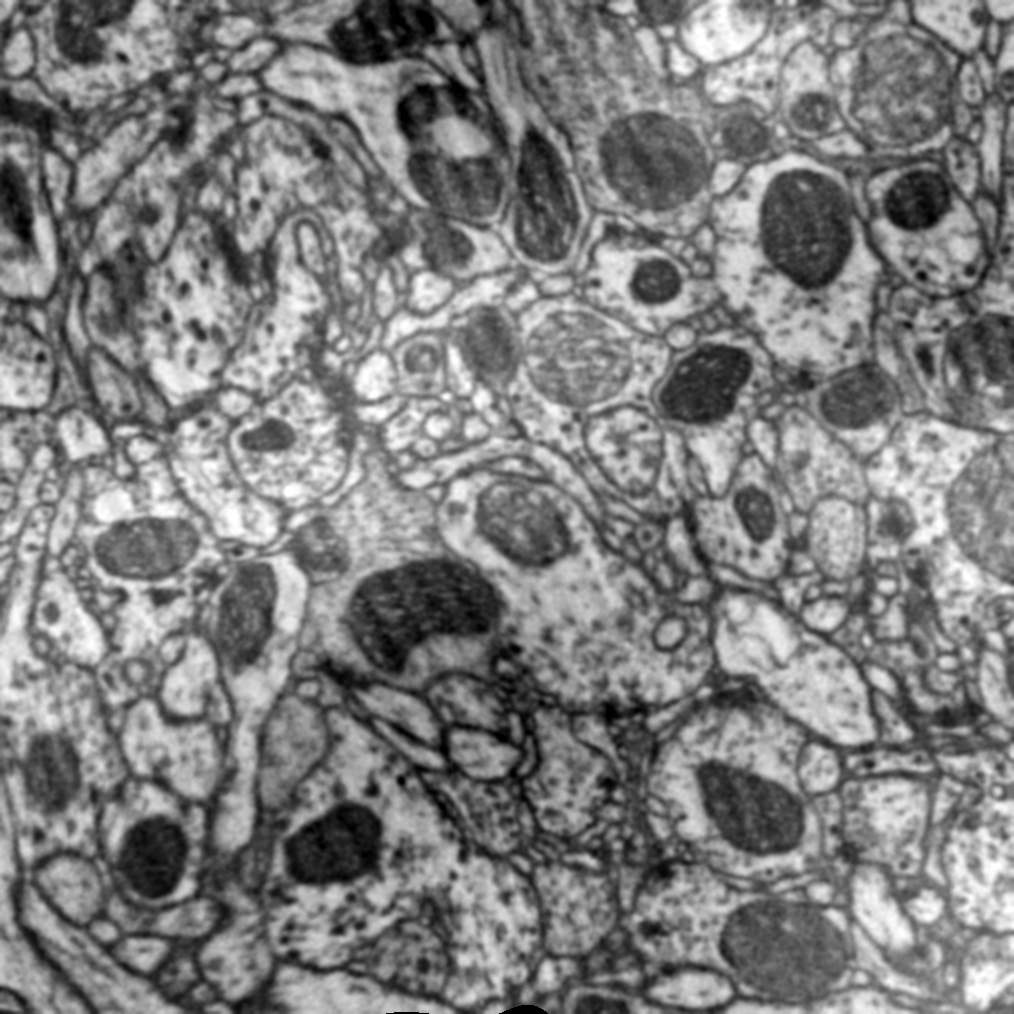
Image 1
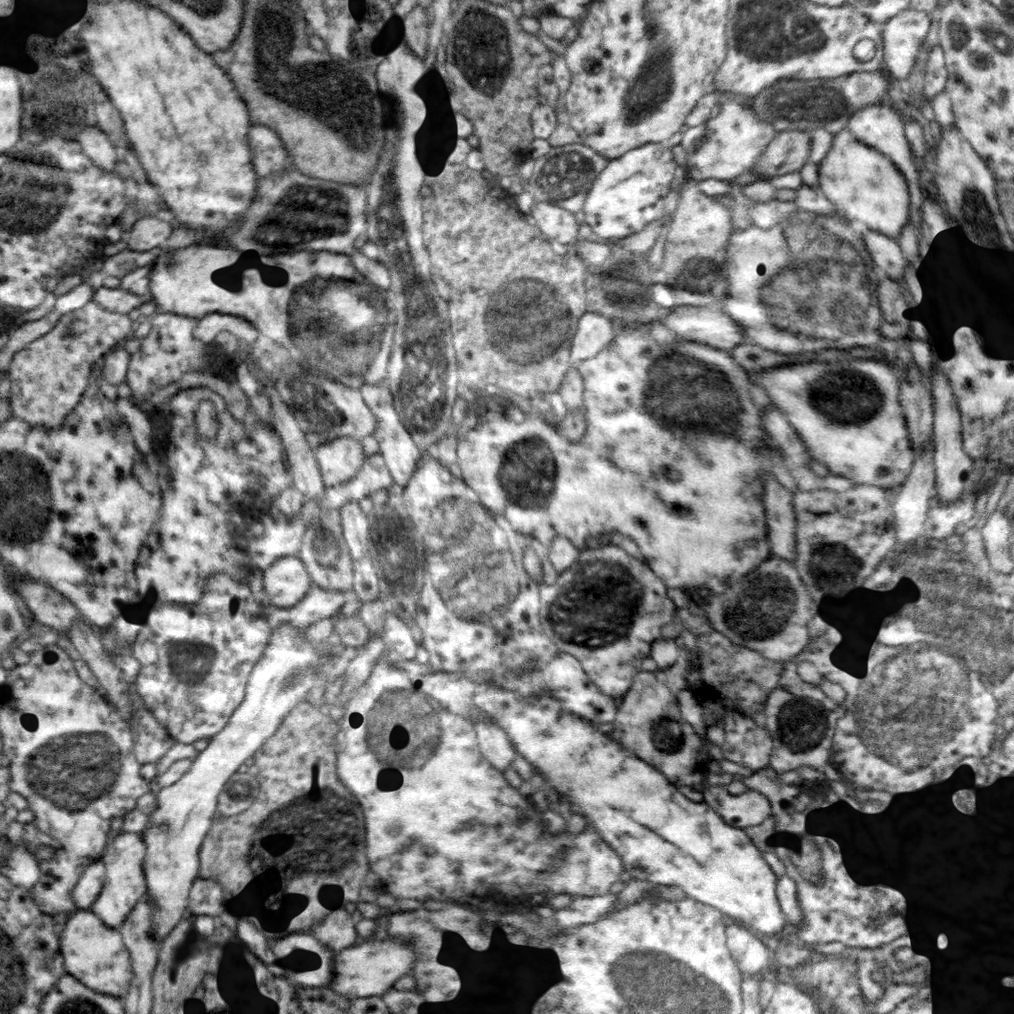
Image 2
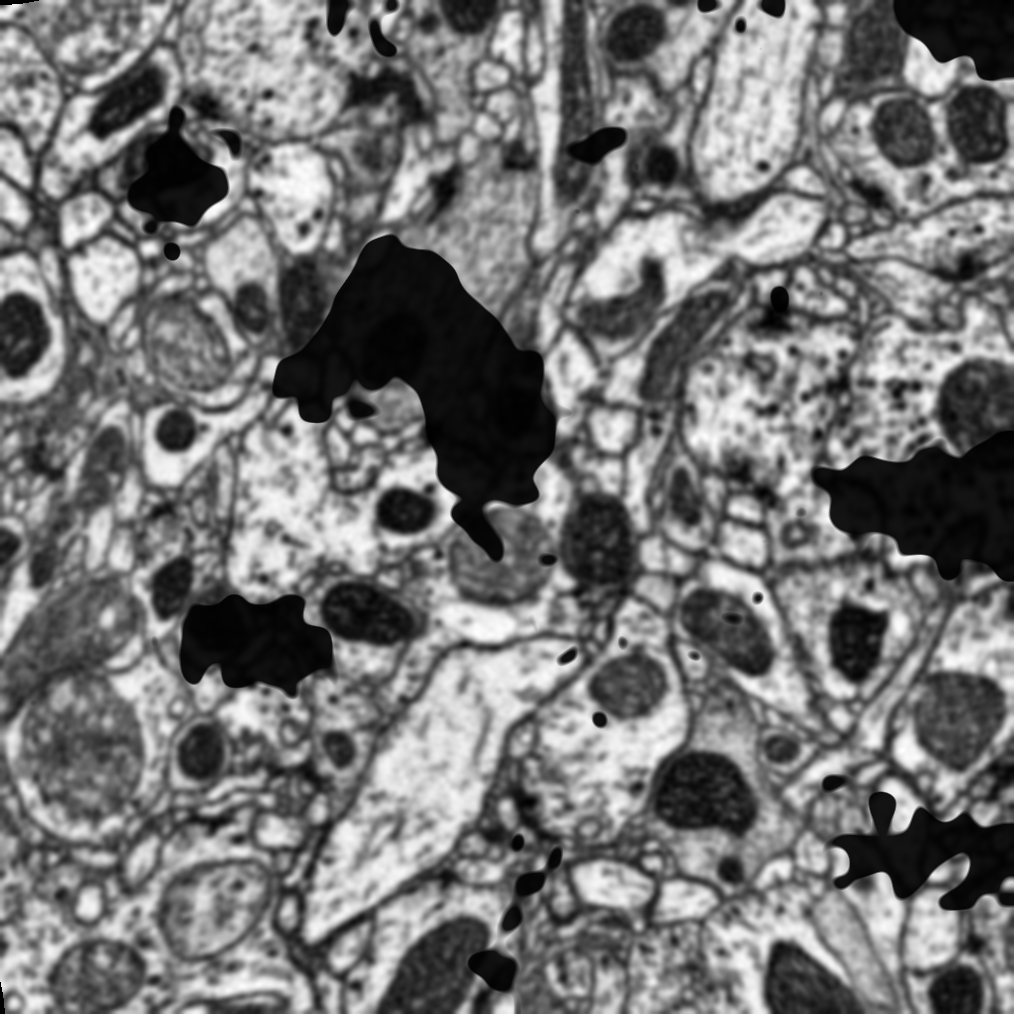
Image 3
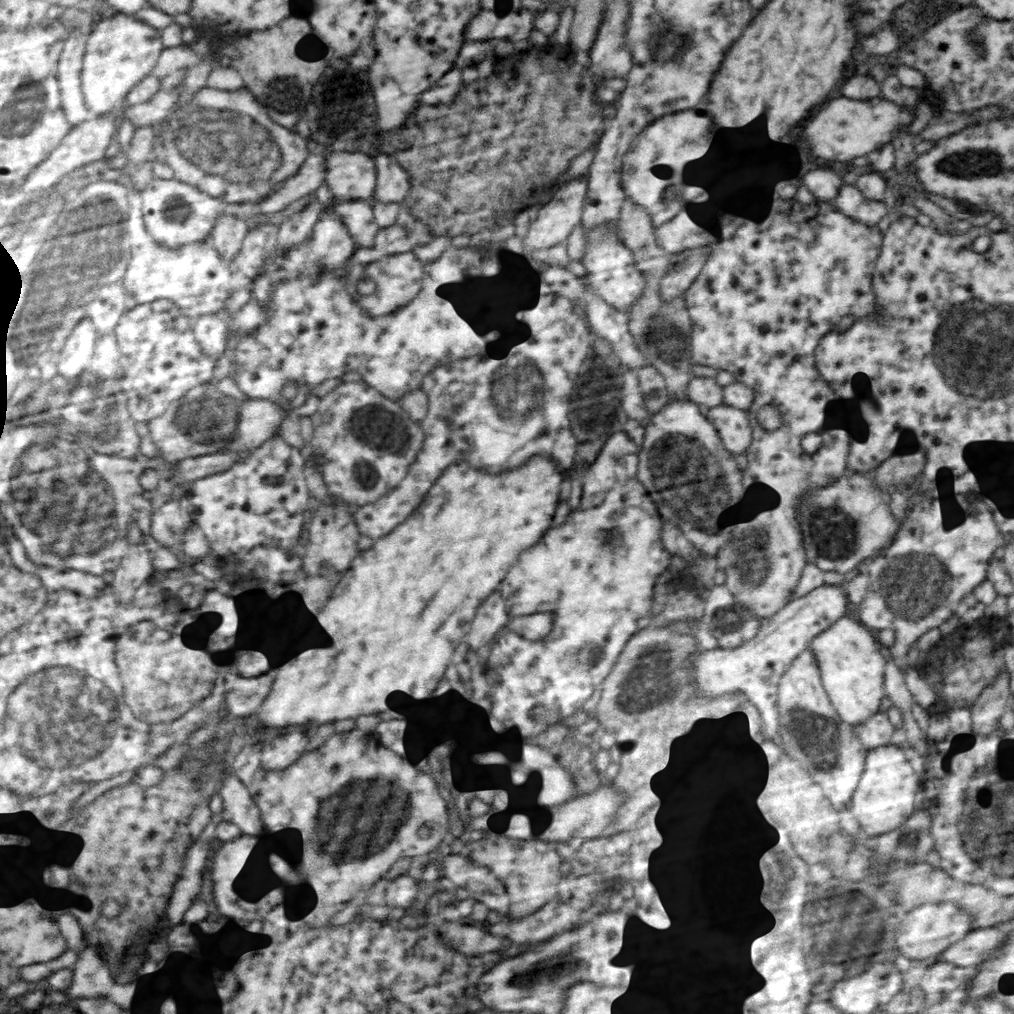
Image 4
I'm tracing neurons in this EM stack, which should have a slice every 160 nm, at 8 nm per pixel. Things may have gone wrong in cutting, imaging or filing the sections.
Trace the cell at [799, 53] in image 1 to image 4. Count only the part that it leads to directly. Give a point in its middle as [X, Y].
[278, 66]

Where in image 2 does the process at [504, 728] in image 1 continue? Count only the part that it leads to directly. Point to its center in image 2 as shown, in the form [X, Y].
[338, 930]

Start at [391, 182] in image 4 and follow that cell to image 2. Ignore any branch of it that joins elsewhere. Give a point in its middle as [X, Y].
[594, 333]

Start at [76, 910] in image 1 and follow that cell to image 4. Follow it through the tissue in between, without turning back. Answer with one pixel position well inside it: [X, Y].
[927, 931]

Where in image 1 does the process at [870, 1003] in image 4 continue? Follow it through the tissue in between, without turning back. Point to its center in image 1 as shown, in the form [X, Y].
[148, 955]

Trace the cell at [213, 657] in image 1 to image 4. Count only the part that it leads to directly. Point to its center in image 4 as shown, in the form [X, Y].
[851, 670]

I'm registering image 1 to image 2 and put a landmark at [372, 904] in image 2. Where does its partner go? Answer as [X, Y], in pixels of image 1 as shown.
[511, 683]

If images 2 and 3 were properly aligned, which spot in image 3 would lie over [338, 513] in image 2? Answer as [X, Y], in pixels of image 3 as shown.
[655, 490]

